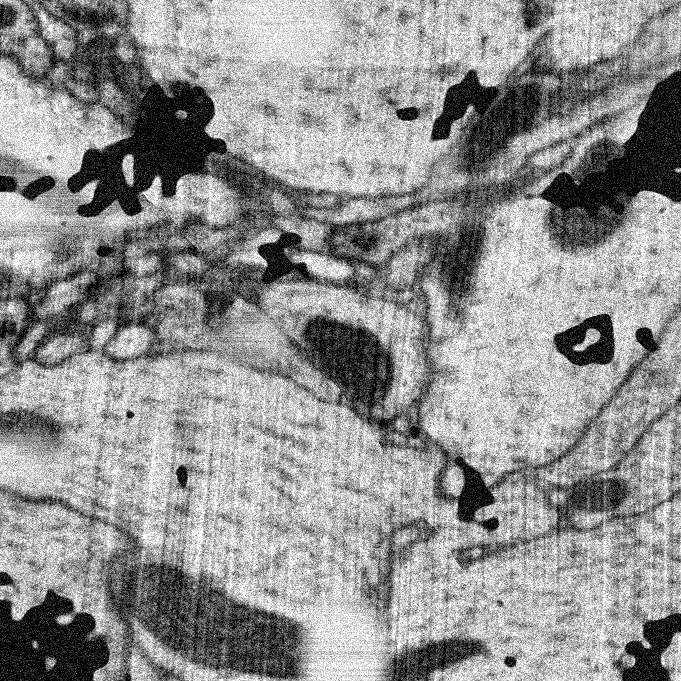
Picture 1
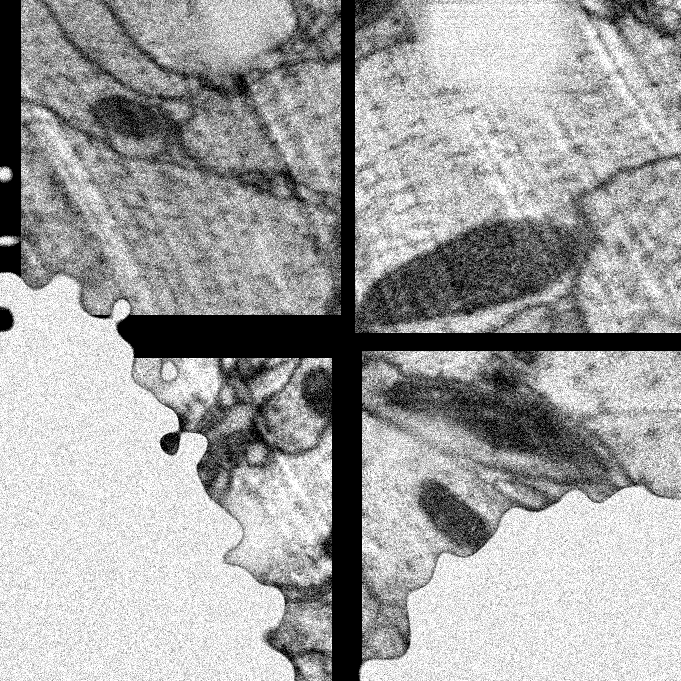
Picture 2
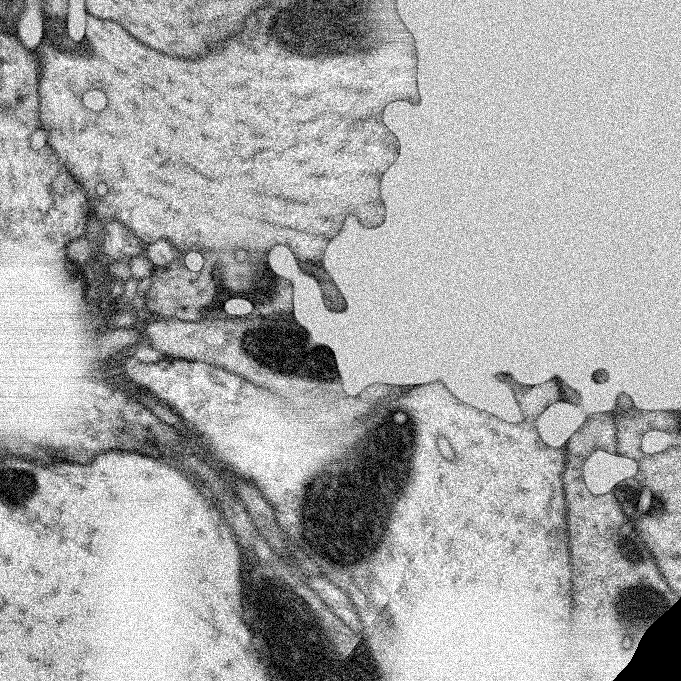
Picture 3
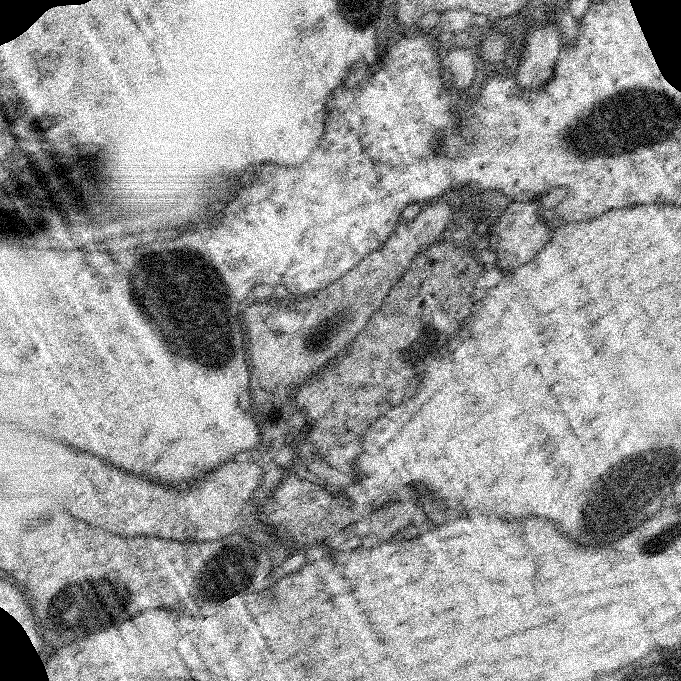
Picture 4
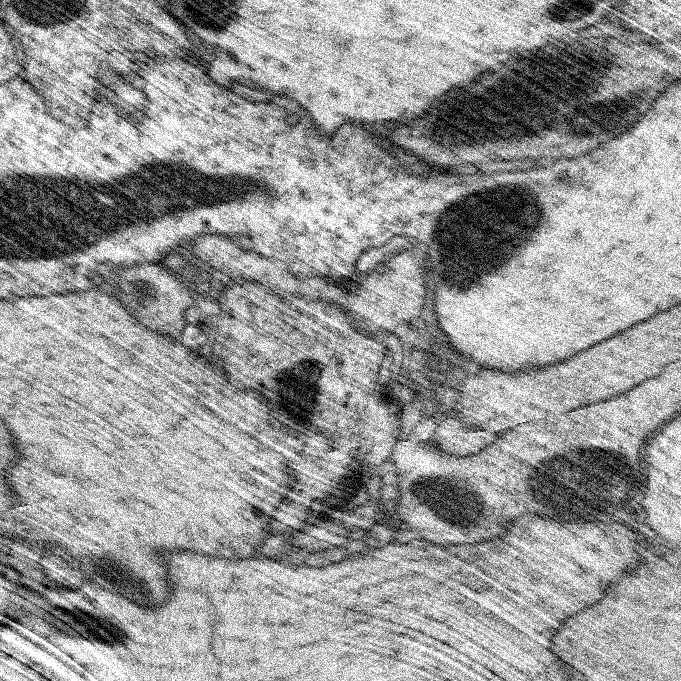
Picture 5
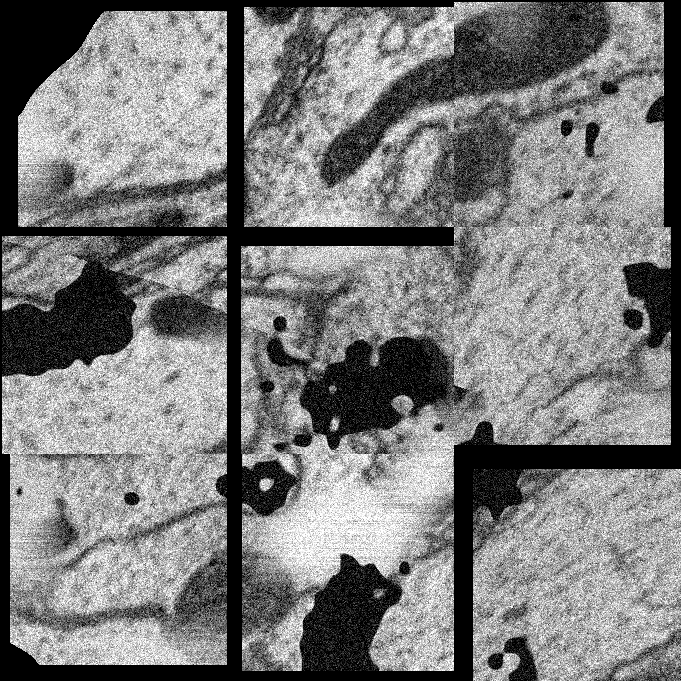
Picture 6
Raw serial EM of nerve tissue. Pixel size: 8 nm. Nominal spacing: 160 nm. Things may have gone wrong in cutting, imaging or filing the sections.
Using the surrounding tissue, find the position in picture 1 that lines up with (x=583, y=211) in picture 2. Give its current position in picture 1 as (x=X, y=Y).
(x=90, y=537)

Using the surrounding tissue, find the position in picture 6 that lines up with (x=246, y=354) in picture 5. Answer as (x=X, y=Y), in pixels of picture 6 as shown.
(x=443, y=304)

